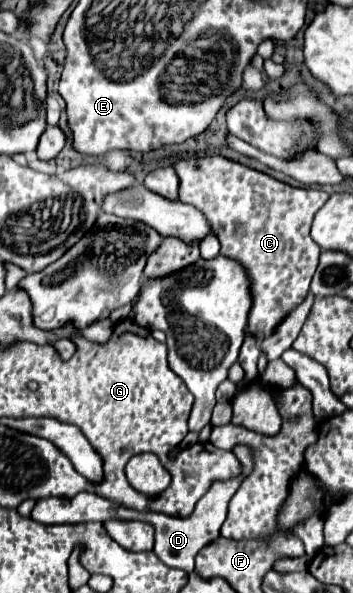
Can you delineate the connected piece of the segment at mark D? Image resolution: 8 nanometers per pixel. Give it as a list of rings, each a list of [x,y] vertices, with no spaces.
[[[235,447],[233,449],[235,457],[241,463],[241,475],[231,477],[227,481],[221,483],[213,483],[211,493],[207,493],[207,497],[201,497],[193,515],[187,519],[179,519],[179,517],[171,517],[171,515],[161,515],[161,513],[145,513],[145,511],[135,511],[135,517],[123,517],[123,519],[135,519],[135,521],[147,521],[155,527],[154,547],[153,551],[161,561],[165,561],[165,565],[175,567],[175,569],[183,569],[185,573],[191,573],[195,569],[195,555],[209,543],[213,543],[219,537],[219,529],[227,517],[227,505],[231,501],[231,497],[235,495],[235,491],[239,489],[241,481],[251,475],[251,467],[253,467],[253,459],[251,459],[251,451],[247,451],[247,447]]]

